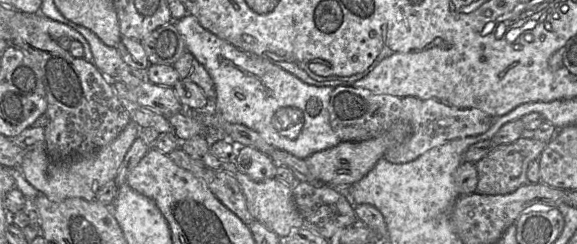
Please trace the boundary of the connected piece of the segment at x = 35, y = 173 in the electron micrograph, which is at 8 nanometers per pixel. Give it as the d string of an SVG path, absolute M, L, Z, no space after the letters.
M132 121L109 144L94 155L73 158L67 161L52 161L44 147L26 151L20 170L24 178L52 201L63 201L79 197L87 201L95 200L98 190L110 181L114 181L119 168L133 142L139 136L141 128Z

